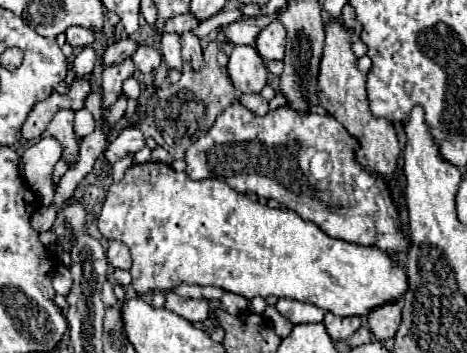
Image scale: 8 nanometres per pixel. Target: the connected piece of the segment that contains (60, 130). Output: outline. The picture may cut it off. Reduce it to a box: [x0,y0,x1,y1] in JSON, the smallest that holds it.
[48,110,78,164]

